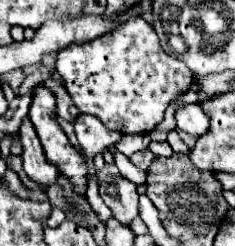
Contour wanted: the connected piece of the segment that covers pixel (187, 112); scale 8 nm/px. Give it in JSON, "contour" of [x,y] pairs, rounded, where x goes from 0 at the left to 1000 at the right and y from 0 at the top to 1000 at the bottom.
{"contour":[[[838,423],[770,431],[745,455],[745,488],[753,488],[762,528],[779,528],[796,545],[821,545],[821,553],[855,553],[889,520],[889,480],[872,472],[855,431],[838,431]]]}

